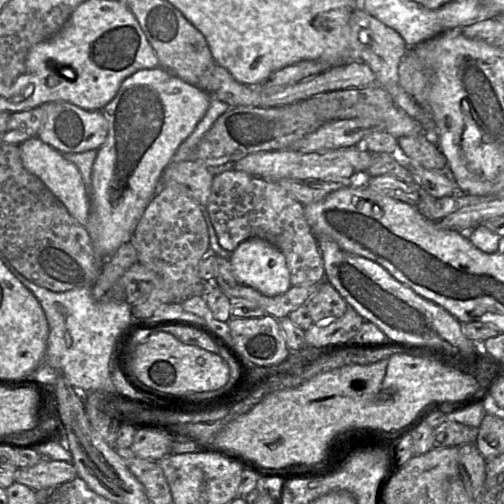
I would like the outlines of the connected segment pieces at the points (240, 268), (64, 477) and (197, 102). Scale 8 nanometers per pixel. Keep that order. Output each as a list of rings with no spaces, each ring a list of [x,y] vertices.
[[[249,238],[241,242],[230,257],[235,277],[239,284],[252,287],[266,296],[285,293],[291,286],[290,271],[282,251],[261,238]]]
[[[42,459],[33,467],[17,469],[14,479],[15,482],[26,485],[34,491],[41,491],[55,489],[76,476],[76,468],[72,463]]]
[[[146,68],[128,76],[115,97],[102,109],[108,124],[108,135],[98,149],[92,168],[91,203],[99,220],[99,254],[109,257],[122,244],[131,240],[144,211],[155,196],[156,185],[171,162],[178,146],[193,132],[205,115],[211,96],[201,88],[180,79],[162,68]]]

